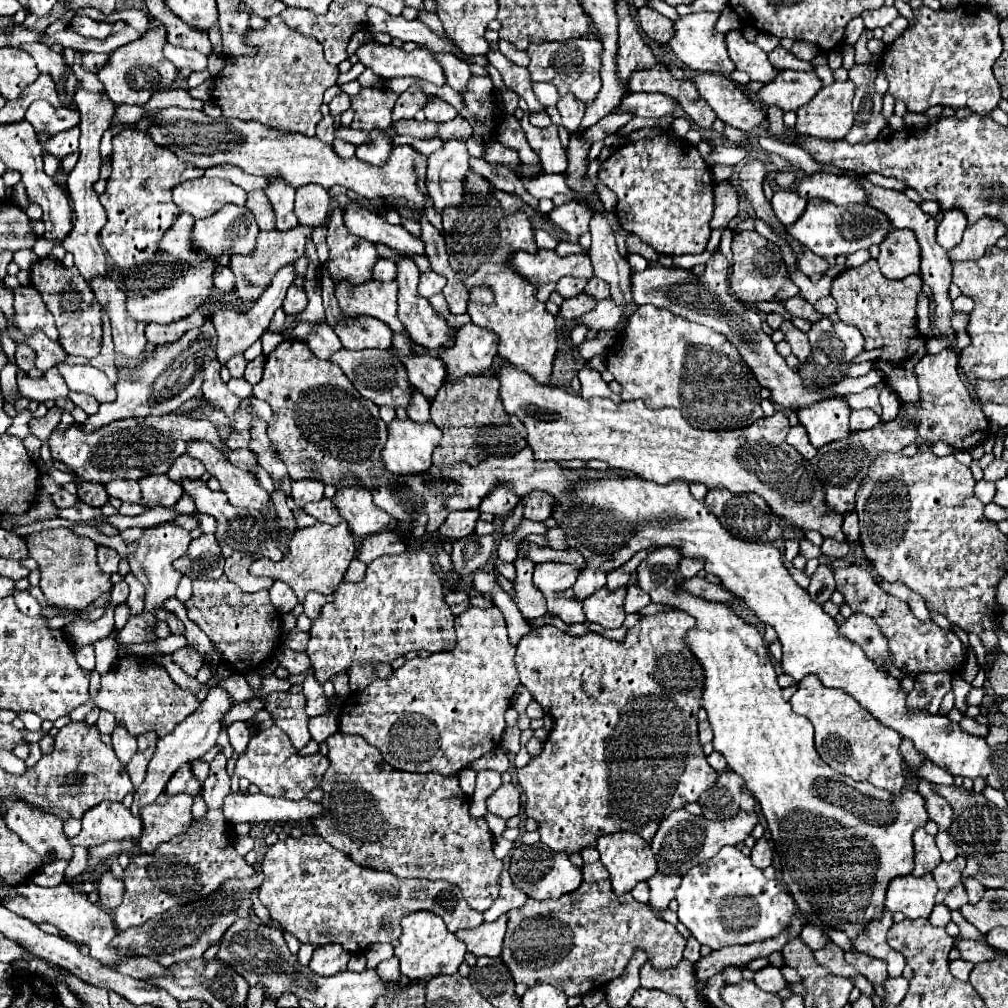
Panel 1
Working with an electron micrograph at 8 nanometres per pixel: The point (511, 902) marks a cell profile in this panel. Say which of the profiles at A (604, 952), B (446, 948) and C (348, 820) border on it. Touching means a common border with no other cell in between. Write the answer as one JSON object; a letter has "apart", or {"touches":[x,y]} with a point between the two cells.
{"A":{"touches":[518,907]},"B":"apart","C":{"touches":[497,894]}}

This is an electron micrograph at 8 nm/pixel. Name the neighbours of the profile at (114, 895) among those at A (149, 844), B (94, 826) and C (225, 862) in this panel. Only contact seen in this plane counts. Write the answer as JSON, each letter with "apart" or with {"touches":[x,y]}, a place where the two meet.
{"A":"apart","B":"apart","C":{"touches":[122,897]}}

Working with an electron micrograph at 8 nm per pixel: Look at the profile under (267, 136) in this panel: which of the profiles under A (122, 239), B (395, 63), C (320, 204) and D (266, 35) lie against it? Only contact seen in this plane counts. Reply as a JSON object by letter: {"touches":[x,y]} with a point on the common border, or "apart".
{"A":{"touches":[173,152]},"B":"apart","C":{"touches":[314,184]},"D":{"touches":[267,127]}}

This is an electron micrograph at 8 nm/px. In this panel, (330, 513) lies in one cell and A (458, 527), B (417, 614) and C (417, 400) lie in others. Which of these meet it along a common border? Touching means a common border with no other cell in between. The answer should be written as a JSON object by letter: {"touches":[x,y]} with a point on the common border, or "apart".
{"A":"apart","B":"apart","C":"apart"}

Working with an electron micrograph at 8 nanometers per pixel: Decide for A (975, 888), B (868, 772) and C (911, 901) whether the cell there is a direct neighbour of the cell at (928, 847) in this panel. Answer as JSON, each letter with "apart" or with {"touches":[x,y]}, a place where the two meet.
{"A":"apart","B":"apart","C":{"touches":[920,876]}}

